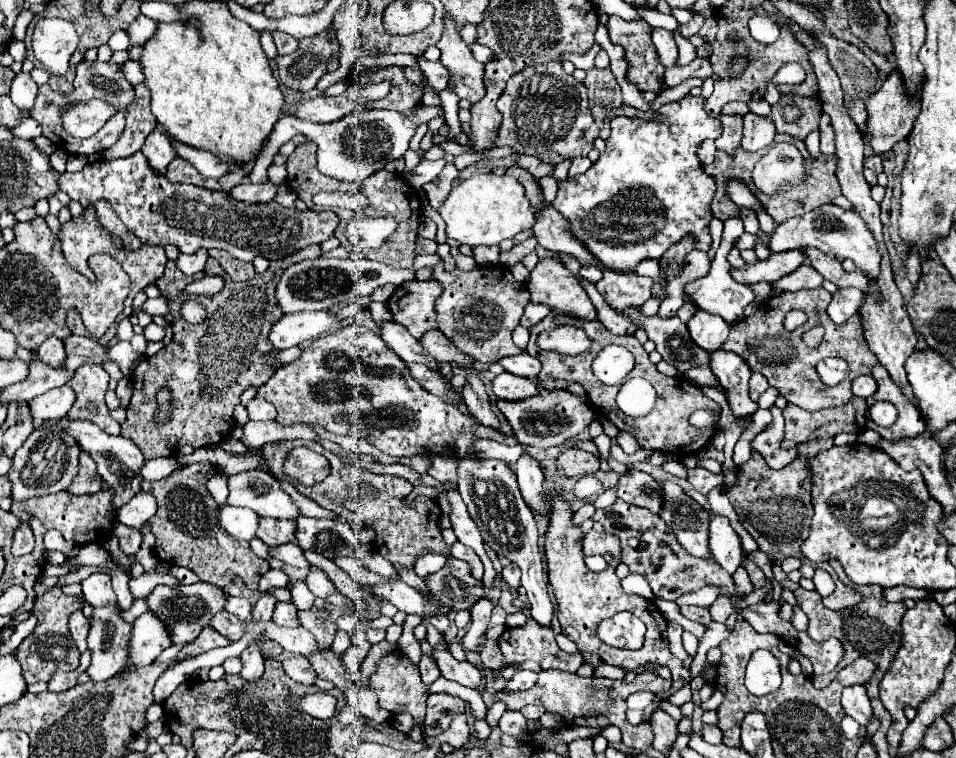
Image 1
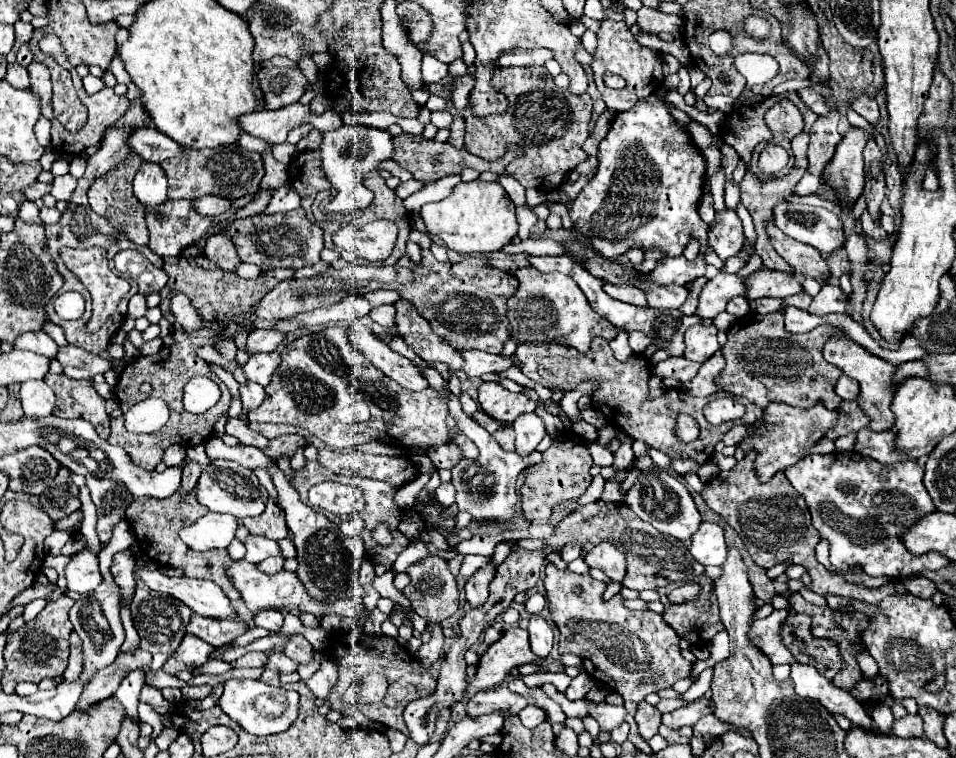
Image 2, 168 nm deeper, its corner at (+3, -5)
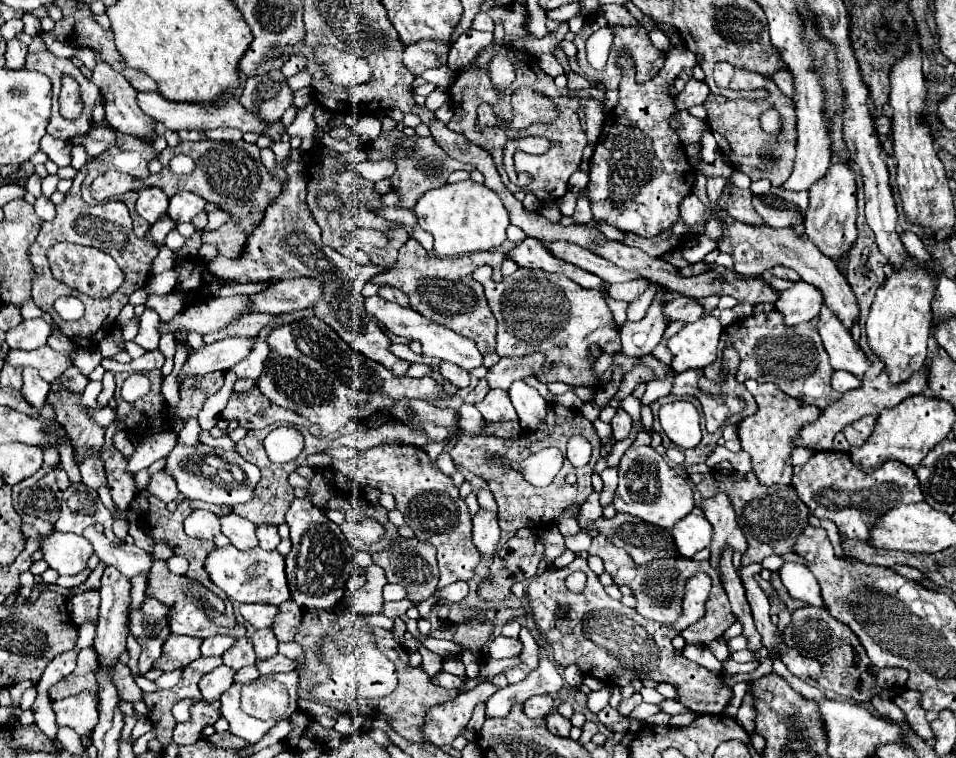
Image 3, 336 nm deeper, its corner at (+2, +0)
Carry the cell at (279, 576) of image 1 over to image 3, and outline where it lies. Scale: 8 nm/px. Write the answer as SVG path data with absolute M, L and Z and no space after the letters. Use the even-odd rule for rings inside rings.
M257 526L257 540L263 550L275 550L277 544L281 542L275 526Z

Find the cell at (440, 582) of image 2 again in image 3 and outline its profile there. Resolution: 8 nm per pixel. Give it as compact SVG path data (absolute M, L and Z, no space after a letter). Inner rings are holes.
M399 538L391 544L391 548L371 554L371 558L373 558L373 564L377 564L385 570L385 576L389 582L403 584L407 588L407 598L419 604L419 602L427 600L429 596L433 596L433 592L437 590L439 568L437 568L435 554L437 554L437 550L427 542L421 542L417 538L411 538L411 540Z

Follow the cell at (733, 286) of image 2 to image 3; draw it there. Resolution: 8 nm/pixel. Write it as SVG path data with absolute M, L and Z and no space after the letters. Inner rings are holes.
M681 296L681 298L665 304L663 316L665 316L667 324L671 324L671 322L691 324L691 322L695 322L695 320L699 320L703 316L703 306L697 304L693 298Z

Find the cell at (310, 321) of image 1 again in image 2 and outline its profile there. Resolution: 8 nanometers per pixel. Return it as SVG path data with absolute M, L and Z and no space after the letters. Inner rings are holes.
M256 329L248 335L246 345L250 353L270 353L270 351L276 351L282 345L282 341L286 341L286 337L288 333L282 333L282 331Z

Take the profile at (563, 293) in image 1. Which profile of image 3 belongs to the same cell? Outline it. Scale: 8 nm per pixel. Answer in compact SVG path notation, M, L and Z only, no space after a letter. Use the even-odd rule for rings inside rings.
M481 266L473 272L473 278L483 284L487 302L497 320L497 354L501 358L519 358L541 352L547 358L547 366L543 366L543 370L539 370L535 378L543 384L565 382L569 386L601 388L603 384L611 382L615 368L621 368L621 374L625 376L637 364L649 366L655 374L655 380L663 380L671 374L671 368L663 366L663 362L659 362L653 354L641 358L621 354L617 324L599 290L583 290L579 284L571 282L563 274L529 268L519 268L511 276L505 276L501 282L493 282L489 266ZM593 344L599 344L603 352L613 354L615 358L613 366L607 368L603 374L593 372L593 364L597 358L591 358L591 354L587 354Z

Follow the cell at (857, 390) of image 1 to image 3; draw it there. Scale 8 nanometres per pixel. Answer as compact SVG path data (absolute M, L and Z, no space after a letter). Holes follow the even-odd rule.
M833 372L831 376L831 386L837 390L837 392L847 392L847 390L855 390L861 386L861 380L855 378L853 374L849 372Z

